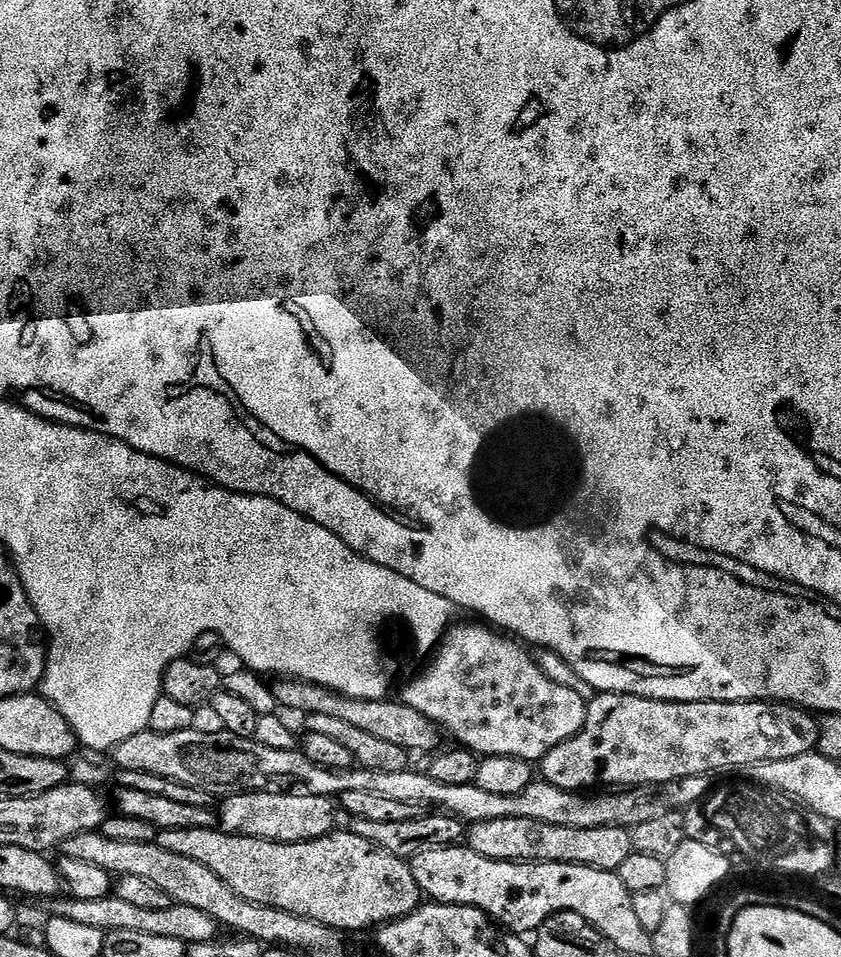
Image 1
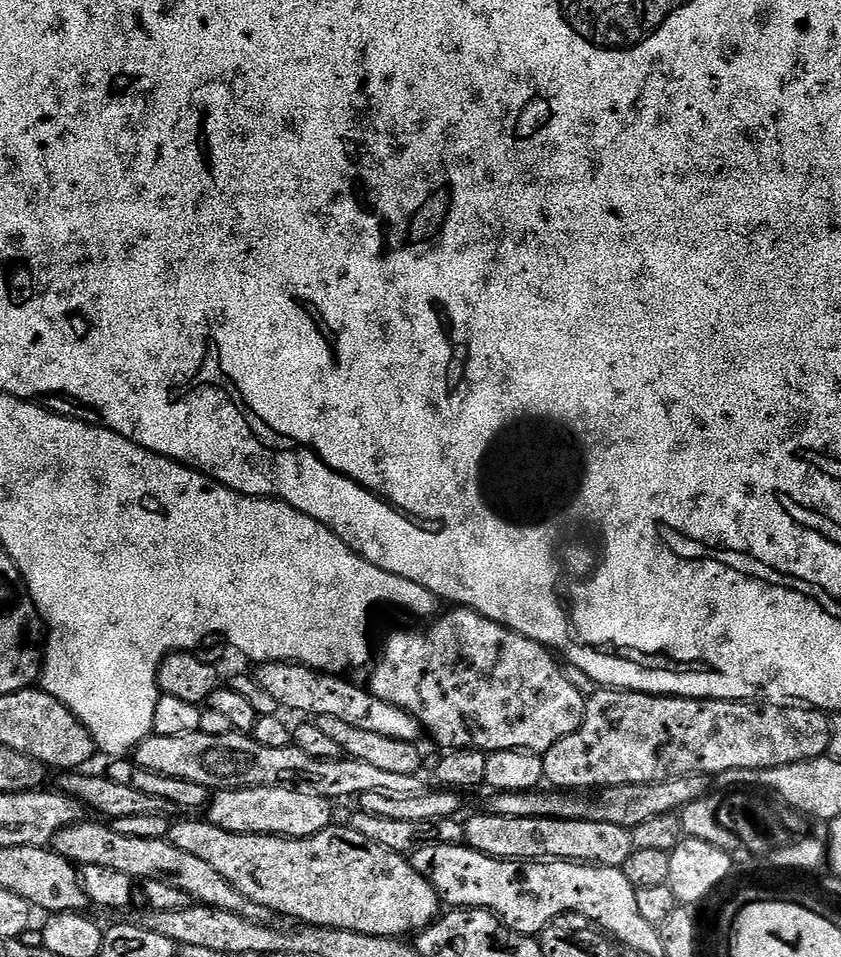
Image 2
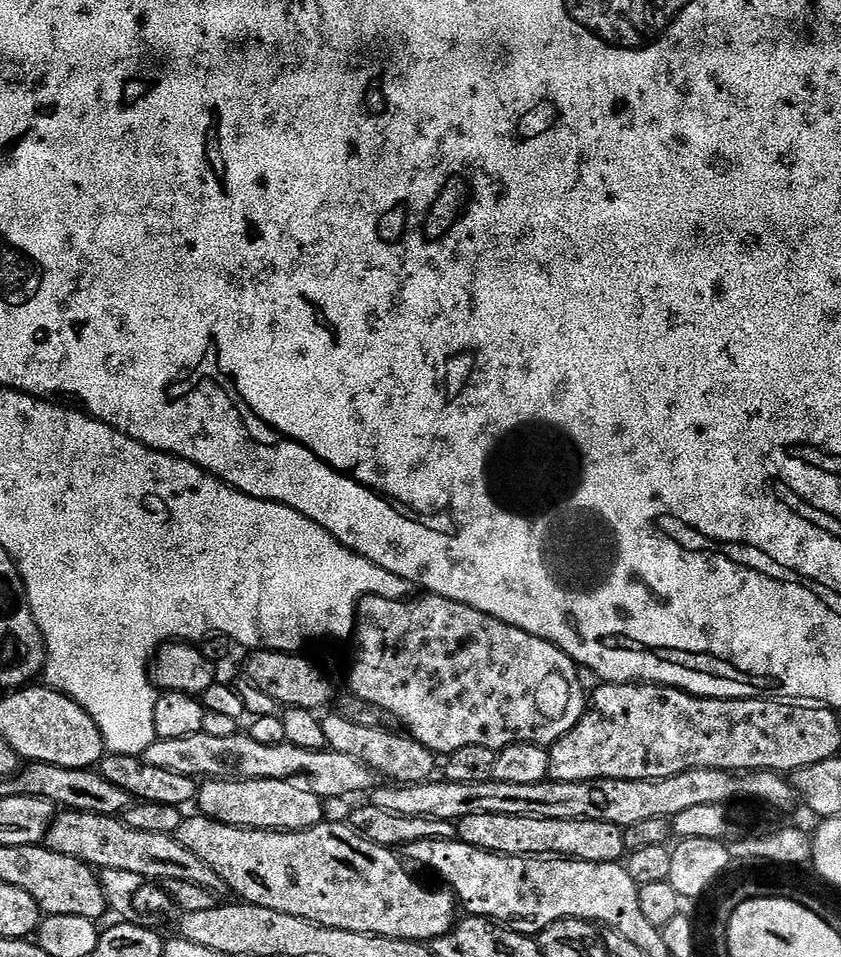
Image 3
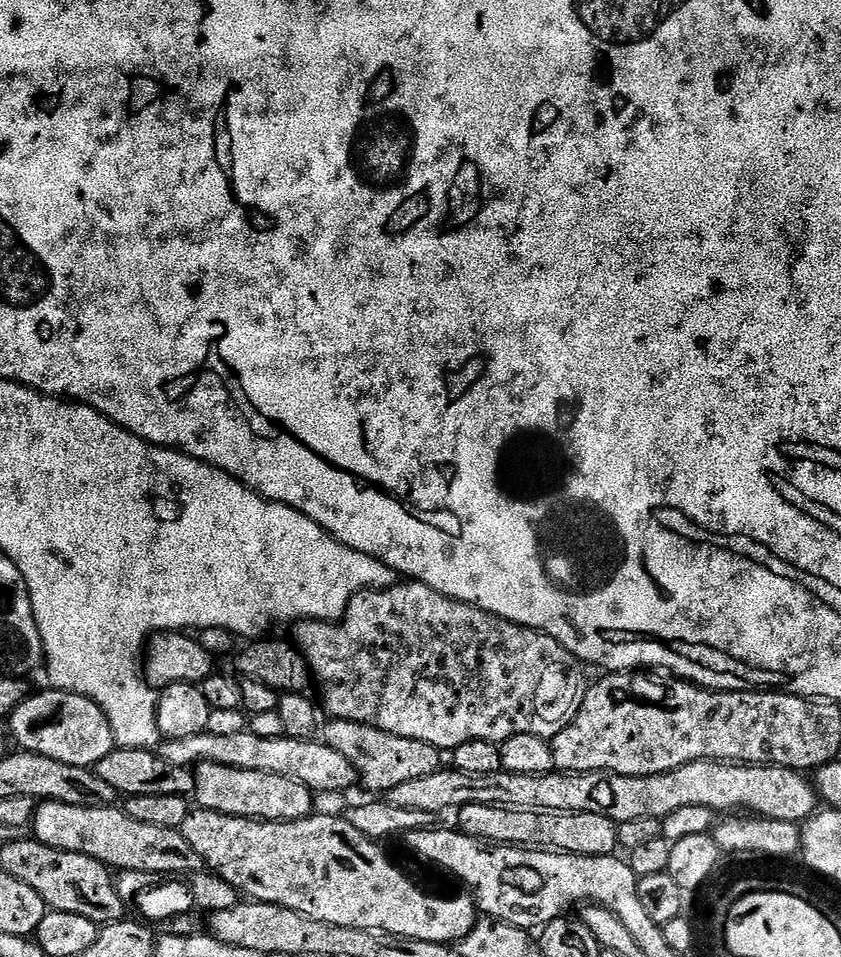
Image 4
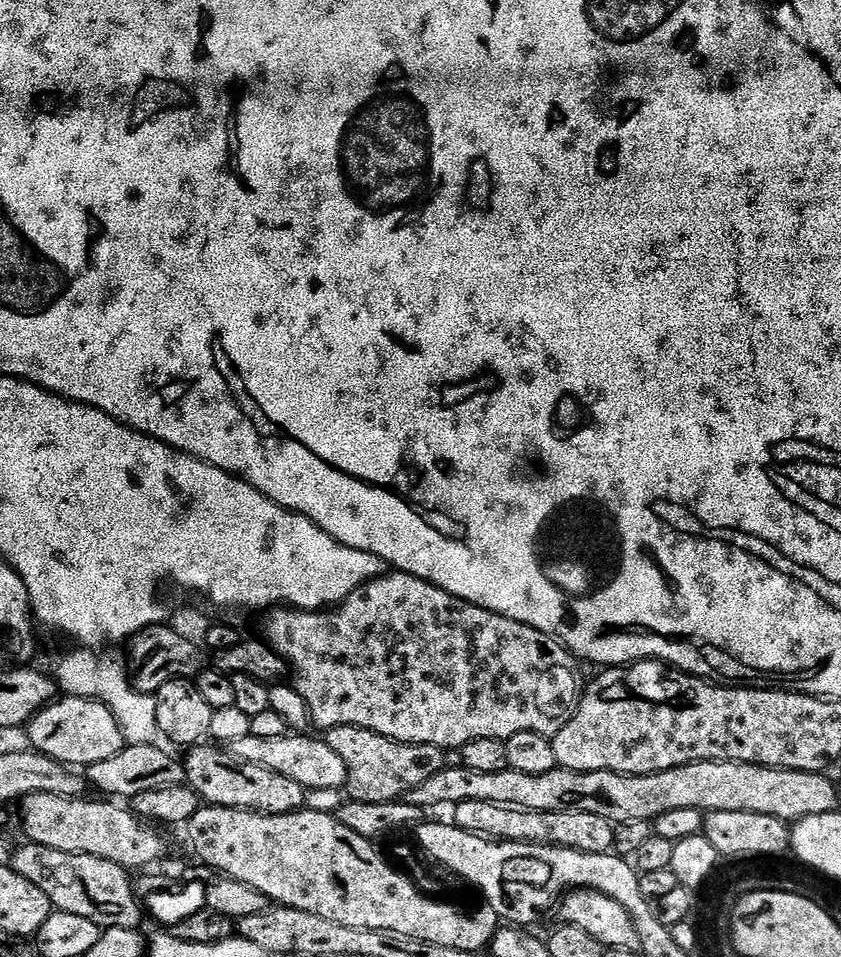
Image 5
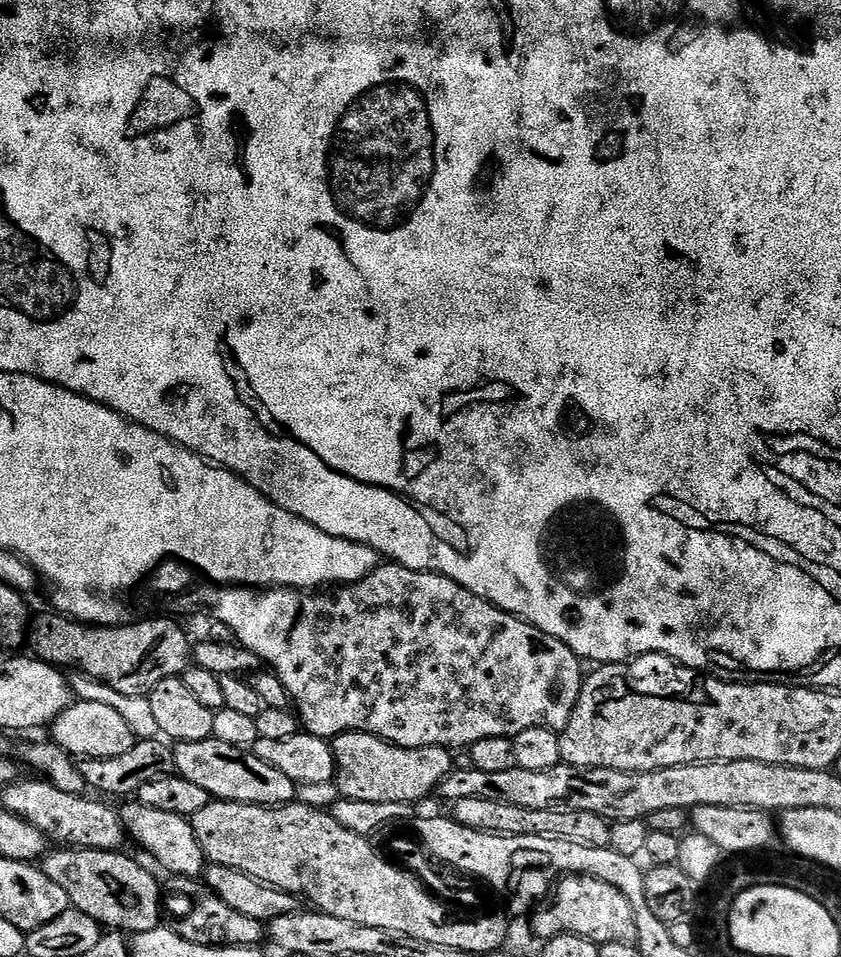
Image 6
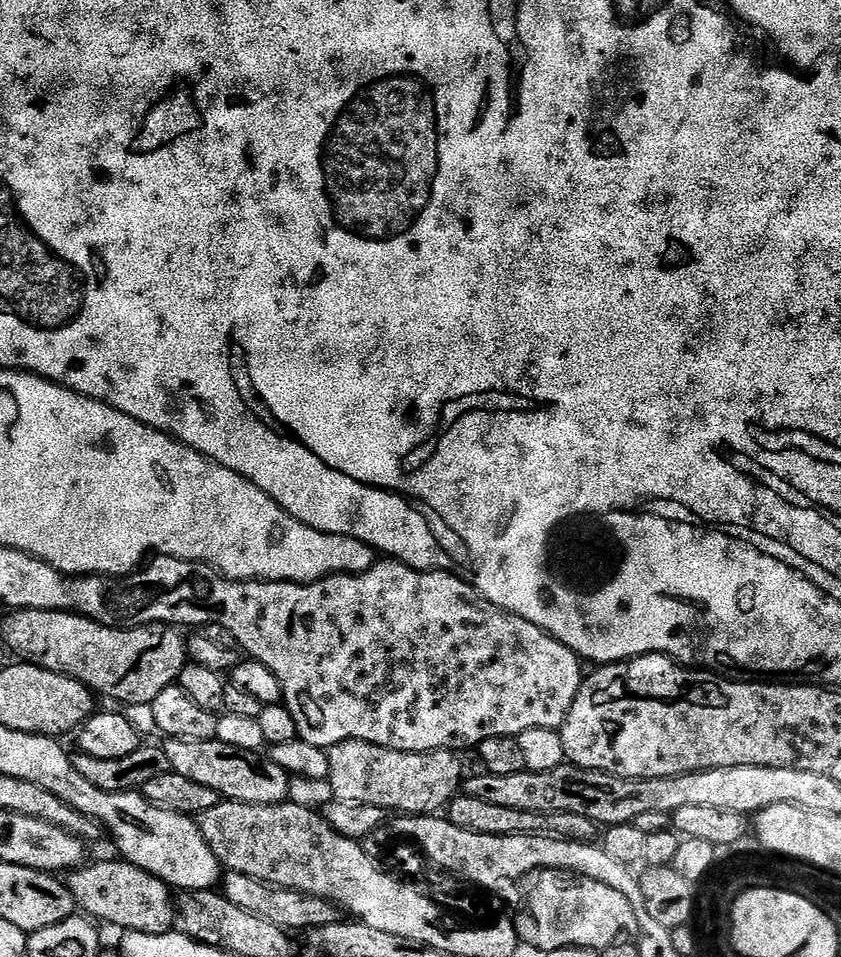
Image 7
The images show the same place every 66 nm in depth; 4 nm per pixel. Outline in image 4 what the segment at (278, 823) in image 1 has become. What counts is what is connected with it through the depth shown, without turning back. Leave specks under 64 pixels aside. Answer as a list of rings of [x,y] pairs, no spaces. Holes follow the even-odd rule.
[[[205,760],[194,768],[194,800],[199,807],[214,810],[227,816],[244,816],[248,820],[301,820],[313,815],[312,799],[314,793],[302,782],[291,780],[278,774],[270,774],[262,770],[242,770],[234,766],[222,766],[218,762]]]

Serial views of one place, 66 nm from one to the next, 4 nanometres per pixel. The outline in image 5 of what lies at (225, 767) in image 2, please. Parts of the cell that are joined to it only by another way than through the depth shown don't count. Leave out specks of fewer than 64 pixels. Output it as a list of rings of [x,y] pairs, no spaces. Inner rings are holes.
[[[289,734],[282,738],[258,738],[250,735],[238,738],[230,746],[230,751],[246,762],[254,762],[254,766],[266,766],[266,770],[274,770],[274,774],[286,774],[286,778],[294,778],[305,790],[312,788],[316,792],[332,792],[335,788],[343,789],[348,782],[346,762],[330,750],[327,739],[311,740],[308,734]]]

